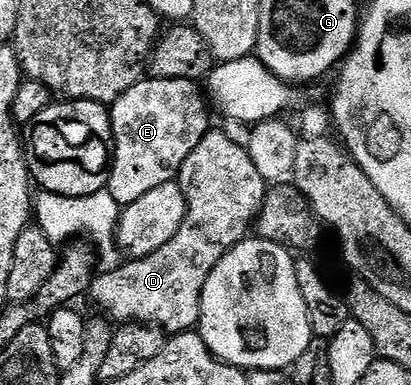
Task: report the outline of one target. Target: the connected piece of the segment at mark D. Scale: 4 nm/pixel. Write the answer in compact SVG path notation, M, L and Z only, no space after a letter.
M210 131L202 143L190 151L190 159L186 159L180 168L178 184L184 191L184 198L188 200L188 214L178 229L178 235L174 235L166 247L158 247L158 251L145 257L125 260L125 265L109 273L101 272L92 279L90 298L100 308L97 310L103 311L113 322L156 325L168 335L195 330L200 324L202 291L206 287L206 279L210 279L210 271L218 267L222 258L239 241L245 240L253 232L264 196L270 188L269 182L264 181L258 173L258 167L254 165L247 148L241 142L239 145L230 134L216 131Z

